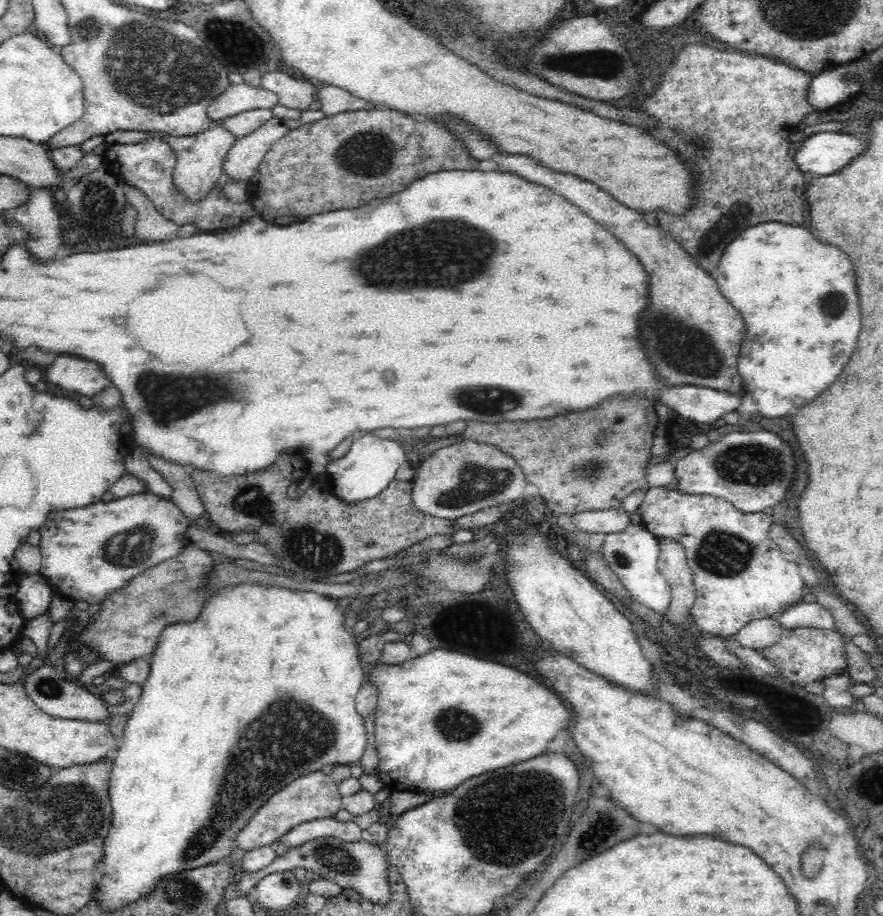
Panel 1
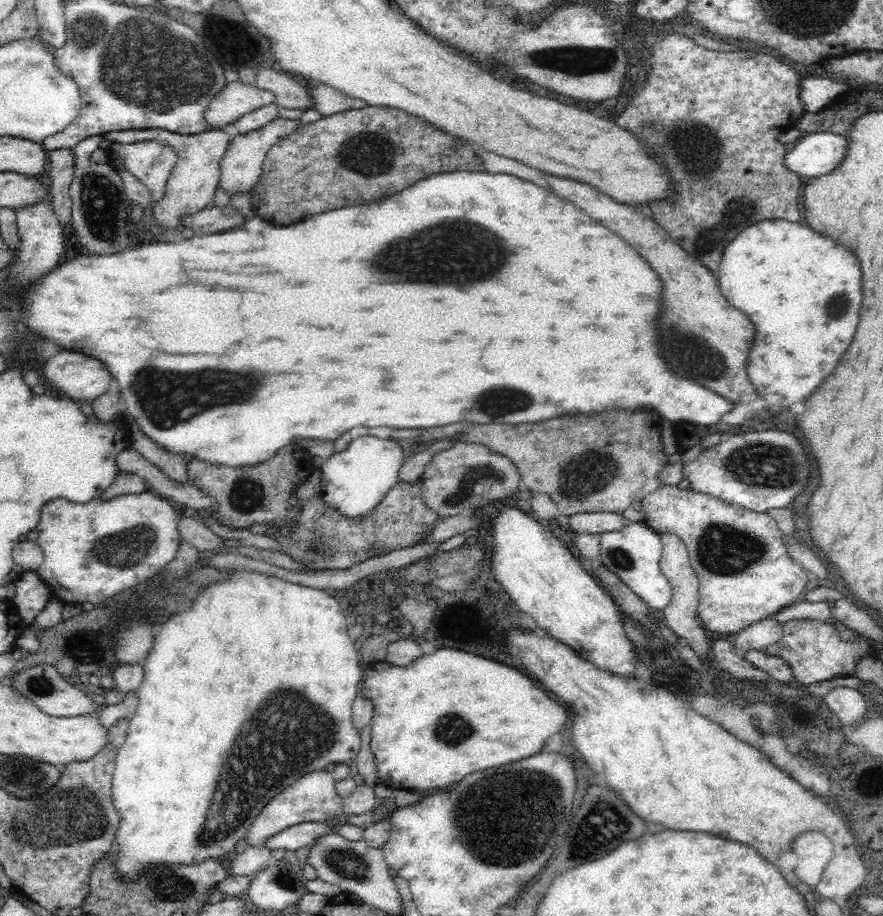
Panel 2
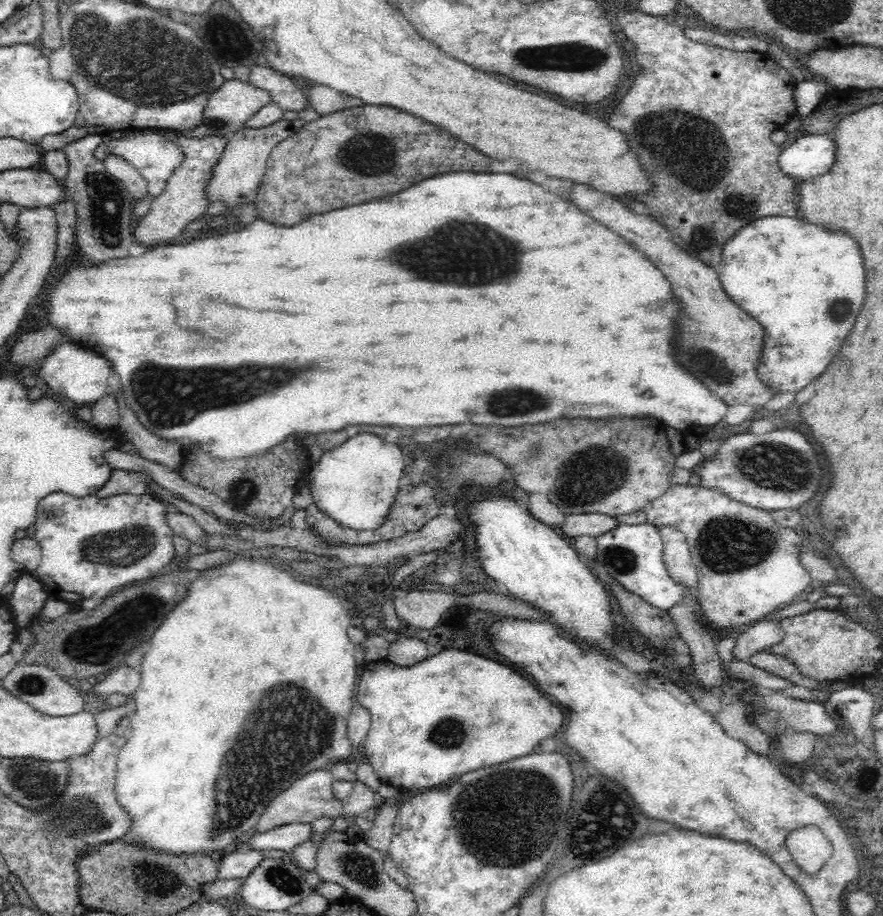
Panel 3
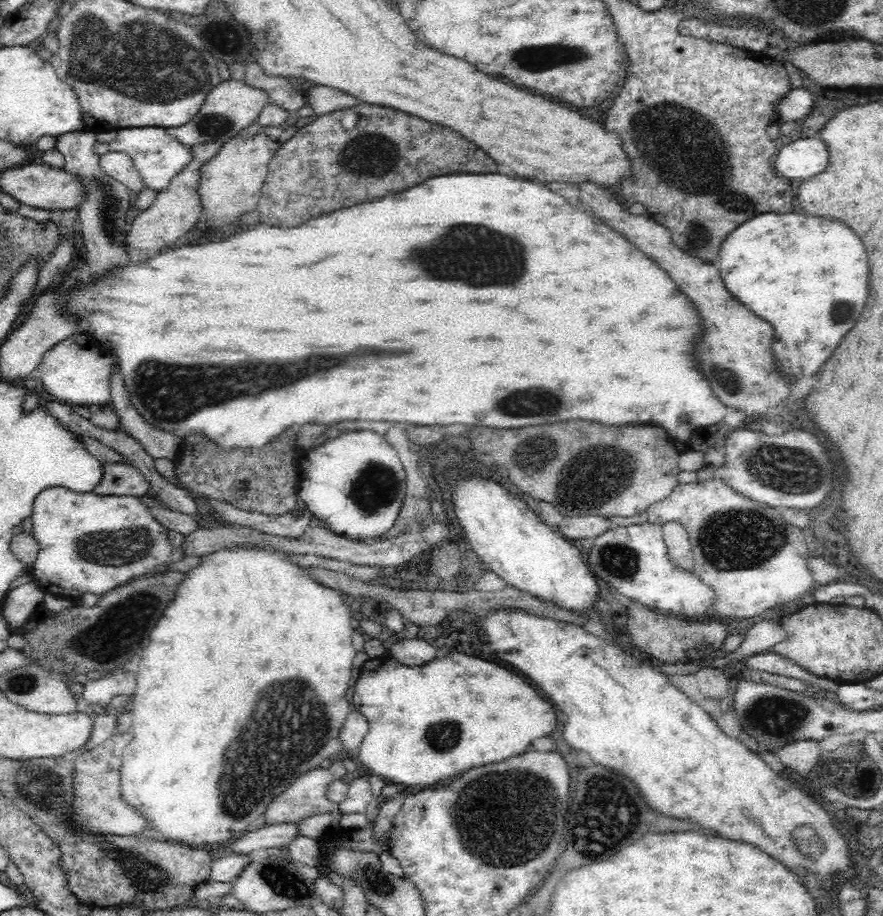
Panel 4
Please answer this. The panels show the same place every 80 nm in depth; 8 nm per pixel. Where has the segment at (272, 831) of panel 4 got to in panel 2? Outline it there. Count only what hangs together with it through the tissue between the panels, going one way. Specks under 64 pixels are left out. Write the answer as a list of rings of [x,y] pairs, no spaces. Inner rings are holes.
[[[300,823],[287,827],[280,833],[268,838],[263,842],[263,845],[270,850],[282,848],[285,851],[295,851],[298,850],[298,848],[302,848],[302,846],[310,844],[316,836],[326,834],[326,832],[330,833],[330,827],[326,827],[324,823]]]

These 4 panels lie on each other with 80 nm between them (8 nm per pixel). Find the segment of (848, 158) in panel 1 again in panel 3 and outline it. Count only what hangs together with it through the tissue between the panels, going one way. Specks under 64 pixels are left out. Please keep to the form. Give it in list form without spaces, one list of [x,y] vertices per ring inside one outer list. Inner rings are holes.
[[[801,133],[793,144],[783,147],[777,162],[784,174],[805,181],[826,174],[835,154],[836,144],[828,134]]]

